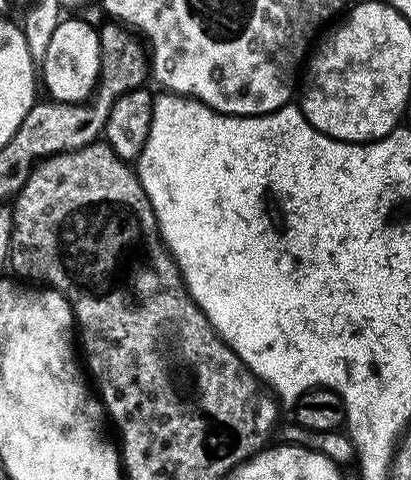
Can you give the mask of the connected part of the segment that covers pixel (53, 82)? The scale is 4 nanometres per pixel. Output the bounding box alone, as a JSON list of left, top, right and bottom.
[40,18,101,105]

